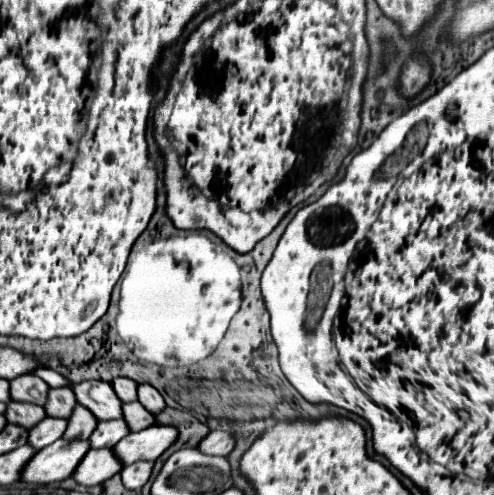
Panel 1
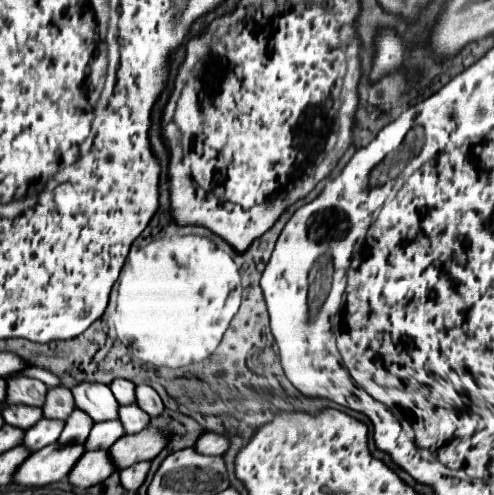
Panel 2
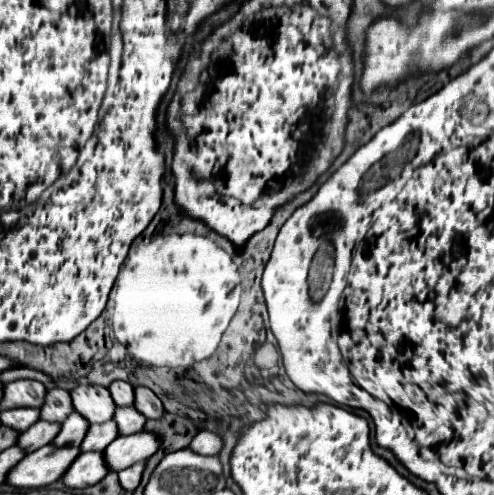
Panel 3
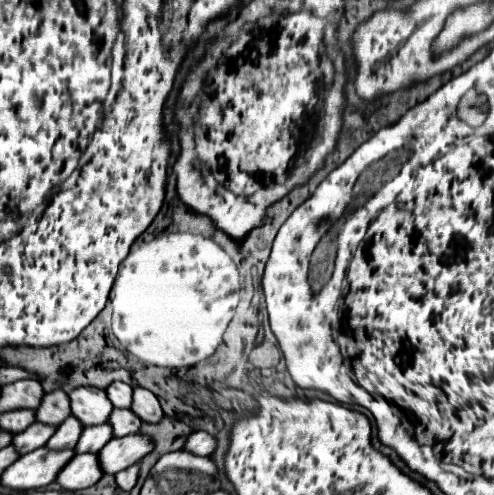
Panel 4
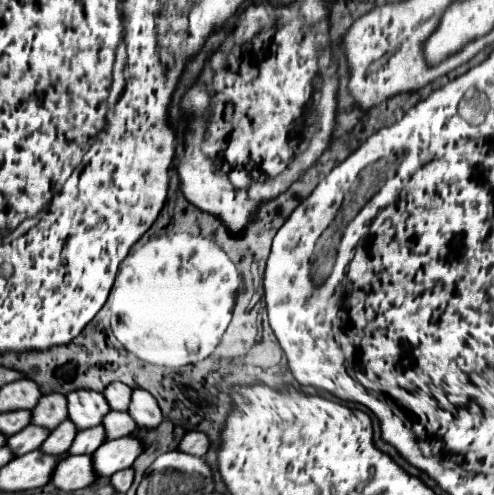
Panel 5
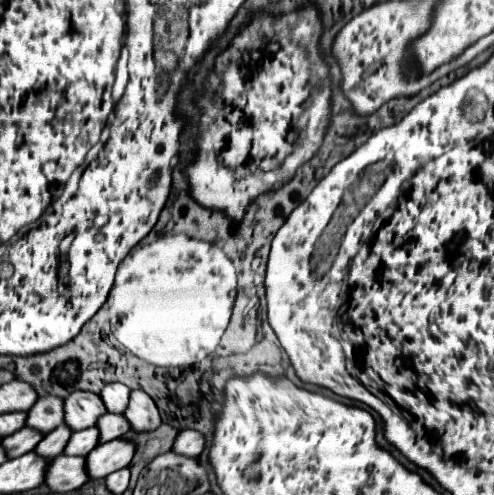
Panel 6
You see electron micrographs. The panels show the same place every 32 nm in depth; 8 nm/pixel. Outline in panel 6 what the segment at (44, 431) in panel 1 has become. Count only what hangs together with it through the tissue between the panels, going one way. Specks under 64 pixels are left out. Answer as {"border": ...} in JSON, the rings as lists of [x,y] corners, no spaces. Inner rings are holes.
{"border":[[[24,426],[22,430],[14,432],[12,436],[6,436],[6,438],[2,440],[2,446],[6,448],[8,458],[18,458],[18,456],[22,456],[22,454],[26,454],[26,452],[32,452],[42,438],[44,438],[44,434],[36,432],[36,428]]]}

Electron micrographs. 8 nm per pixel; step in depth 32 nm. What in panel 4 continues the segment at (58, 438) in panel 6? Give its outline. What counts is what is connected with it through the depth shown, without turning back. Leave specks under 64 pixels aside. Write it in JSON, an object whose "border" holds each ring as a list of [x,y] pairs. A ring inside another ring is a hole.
{"border":[[[68,416],[64,420],[64,424],[58,426],[56,434],[48,440],[48,448],[52,450],[66,450],[66,448],[74,448],[76,440],[80,438],[80,432],[84,430],[84,424],[80,424],[80,420],[76,420],[76,416]]]}

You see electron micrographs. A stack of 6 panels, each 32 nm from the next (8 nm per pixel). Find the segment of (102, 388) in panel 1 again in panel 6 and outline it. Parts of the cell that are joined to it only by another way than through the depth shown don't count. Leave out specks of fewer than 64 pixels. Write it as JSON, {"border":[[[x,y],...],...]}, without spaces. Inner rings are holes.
{"border":[[[72,392],[66,400],[66,424],[72,430],[84,430],[96,426],[96,420],[106,412],[104,400],[92,392]]]}

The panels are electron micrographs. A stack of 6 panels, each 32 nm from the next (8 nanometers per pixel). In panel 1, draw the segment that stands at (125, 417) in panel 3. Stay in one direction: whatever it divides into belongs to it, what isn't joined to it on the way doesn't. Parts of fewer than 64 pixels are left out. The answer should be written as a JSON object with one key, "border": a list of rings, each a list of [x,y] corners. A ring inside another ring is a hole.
{"border":[[[138,400],[132,404],[124,404],[124,420],[128,422],[132,432],[140,432],[152,424],[156,424],[156,416],[152,412],[148,412]]]}

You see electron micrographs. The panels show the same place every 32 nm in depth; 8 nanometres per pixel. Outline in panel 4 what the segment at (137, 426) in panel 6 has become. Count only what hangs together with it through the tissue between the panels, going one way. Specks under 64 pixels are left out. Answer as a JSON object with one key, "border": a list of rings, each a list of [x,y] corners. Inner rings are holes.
{"border":[[[134,388],[134,402],[132,402],[132,410],[144,420],[144,422],[160,422],[164,412],[160,408],[158,398],[146,390],[146,388]]]}

